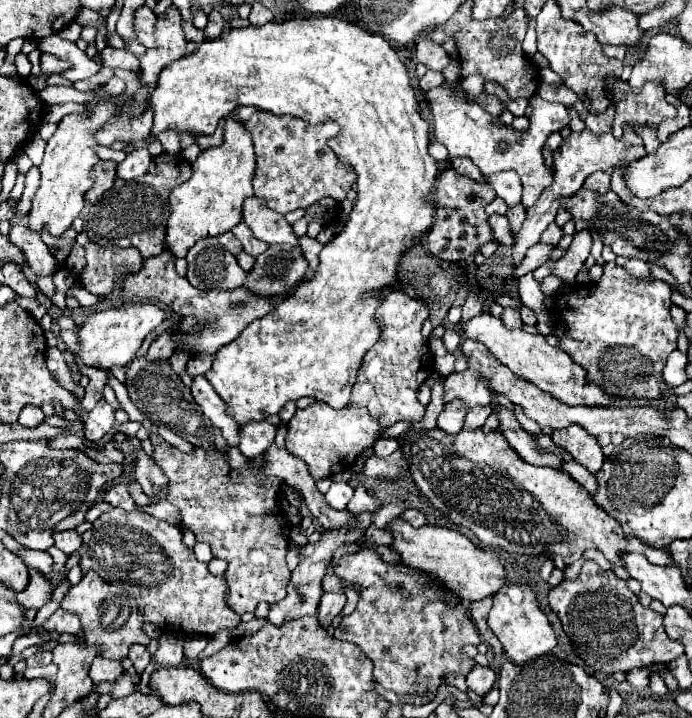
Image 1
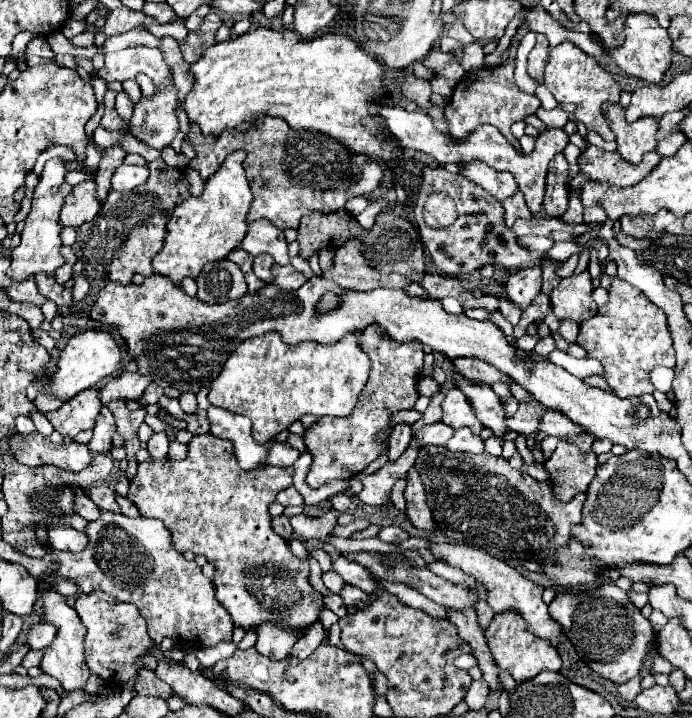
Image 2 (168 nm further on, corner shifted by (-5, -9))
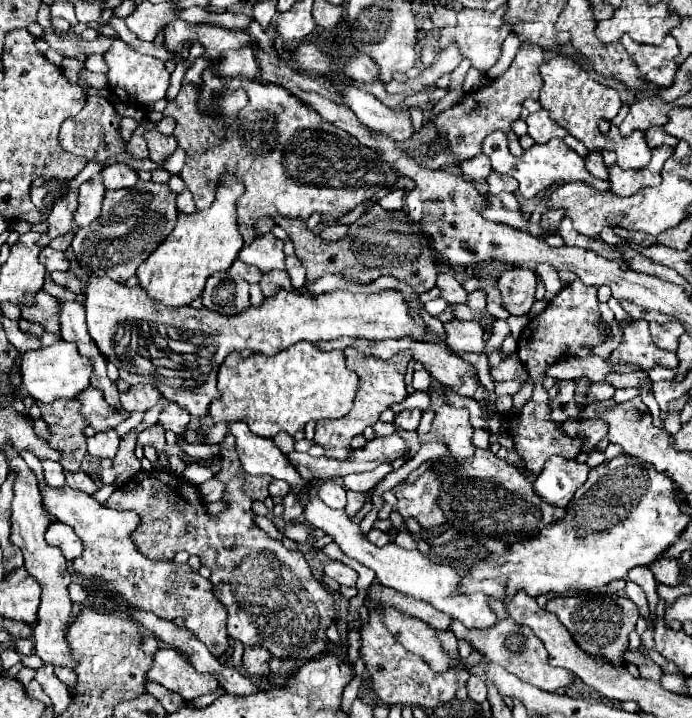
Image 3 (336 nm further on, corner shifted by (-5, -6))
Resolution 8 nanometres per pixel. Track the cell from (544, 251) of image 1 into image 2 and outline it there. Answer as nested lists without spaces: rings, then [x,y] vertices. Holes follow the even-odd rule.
[[[521,268],[511,274],[505,282],[505,292],[511,302],[515,302],[521,310],[531,306],[533,298],[541,292],[541,268]]]

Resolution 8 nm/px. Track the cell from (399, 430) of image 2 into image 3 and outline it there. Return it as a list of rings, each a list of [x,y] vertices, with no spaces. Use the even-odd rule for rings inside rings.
[[[405,409],[395,416],[395,425],[403,431],[415,431],[419,425],[422,411],[419,409]]]

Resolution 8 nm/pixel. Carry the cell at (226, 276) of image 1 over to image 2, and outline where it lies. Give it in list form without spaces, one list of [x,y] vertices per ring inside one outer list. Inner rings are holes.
[[[229,260],[207,264],[197,278],[197,286],[197,298],[207,304],[225,304],[229,300],[241,298],[247,292],[243,272]]]

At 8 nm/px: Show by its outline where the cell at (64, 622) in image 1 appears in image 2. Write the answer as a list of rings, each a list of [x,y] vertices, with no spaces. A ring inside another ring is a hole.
[[[33,622],[33,626],[27,630],[25,642],[29,644],[31,650],[43,650],[47,644],[53,642],[57,628],[53,624],[45,624],[45,622]]]

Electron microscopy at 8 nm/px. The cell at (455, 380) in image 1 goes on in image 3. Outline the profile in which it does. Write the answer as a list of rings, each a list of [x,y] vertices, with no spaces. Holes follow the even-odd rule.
[[[443,403],[437,409],[437,415],[433,419],[433,427],[427,435],[419,437],[421,443],[433,439],[435,435],[445,437],[447,447],[455,459],[467,459],[475,453],[475,445],[471,441],[473,425],[469,423],[469,411],[457,409],[449,403]]]

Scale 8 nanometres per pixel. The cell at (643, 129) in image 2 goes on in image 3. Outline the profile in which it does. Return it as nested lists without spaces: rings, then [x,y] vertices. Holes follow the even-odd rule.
[[[611,125],[607,135],[615,141],[615,153],[617,153],[617,165],[621,169],[641,169],[649,163],[651,149],[647,145],[643,131],[633,131],[627,137],[621,137],[619,131]]]

